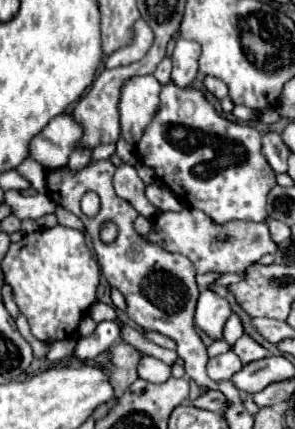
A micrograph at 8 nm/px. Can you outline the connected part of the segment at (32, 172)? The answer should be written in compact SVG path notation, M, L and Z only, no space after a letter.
M27 158L27 160L23 160L19 164L17 170L31 182L33 190L37 190L37 192L47 190L47 186L45 186L45 170L43 170L43 166L39 162L35 162L33 158Z

